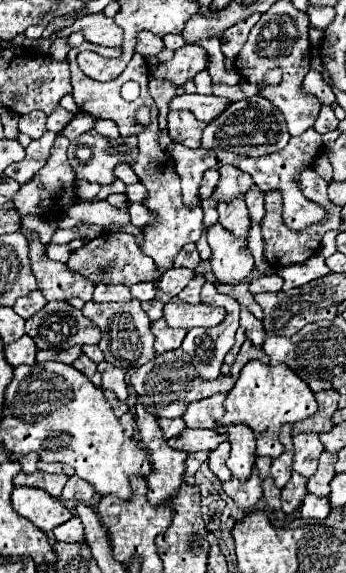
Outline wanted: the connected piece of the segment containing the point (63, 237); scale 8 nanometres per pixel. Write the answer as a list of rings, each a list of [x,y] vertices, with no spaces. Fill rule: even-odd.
[[[56,229],[52,235],[50,245],[60,245],[60,243],[70,243],[76,237],[74,229]]]

